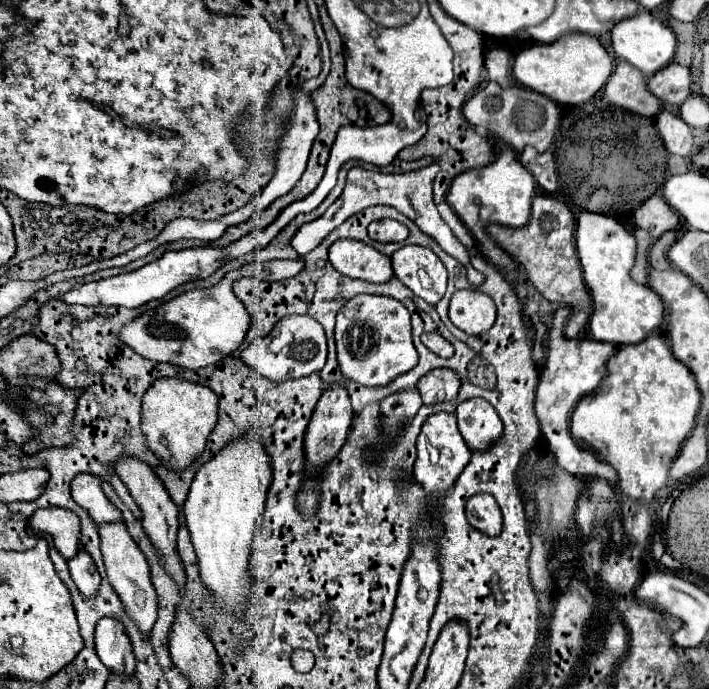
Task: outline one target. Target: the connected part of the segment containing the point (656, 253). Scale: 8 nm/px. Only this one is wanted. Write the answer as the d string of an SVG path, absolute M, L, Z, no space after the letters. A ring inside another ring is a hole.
M665 232L653 246L649 252L649 264L655 270L669 270L669 262L667 262L667 248L671 248L671 244L677 240L675 232Z

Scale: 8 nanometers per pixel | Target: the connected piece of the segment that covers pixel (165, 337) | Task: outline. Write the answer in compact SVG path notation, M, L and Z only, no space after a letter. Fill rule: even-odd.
M269 260L265 264L261 262L249 262L243 268L231 270L225 274L225 278L211 286L201 290L189 290L179 296L175 296L169 302L163 302L161 306L145 312L143 316L135 318L127 326L123 326L119 338L131 346L135 352L139 352L143 358L153 362L167 362L173 366L197 370L209 364L217 364L227 354L235 352L239 344L245 338L245 332L249 328L249 316L243 308L243 304L235 298L231 284L237 278L243 276L255 276L259 280L287 280L293 278L303 270L303 260Z

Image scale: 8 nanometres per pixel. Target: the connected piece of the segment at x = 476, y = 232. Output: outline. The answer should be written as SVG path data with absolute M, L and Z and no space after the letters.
M507 148L501 156L483 168L473 168L455 176L447 202L455 210L455 214L467 224L469 232L481 240L487 238L487 224L503 224L503 226L523 226L531 218L531 200L535 196L535 180L527 168L517 160L515 150Z

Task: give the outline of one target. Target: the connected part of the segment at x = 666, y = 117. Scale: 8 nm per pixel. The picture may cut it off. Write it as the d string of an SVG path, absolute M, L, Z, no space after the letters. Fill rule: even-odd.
M663 110L655 118L655 126L669 154L689 156L689 152L693 150L693 130L681 120L679 114Z

